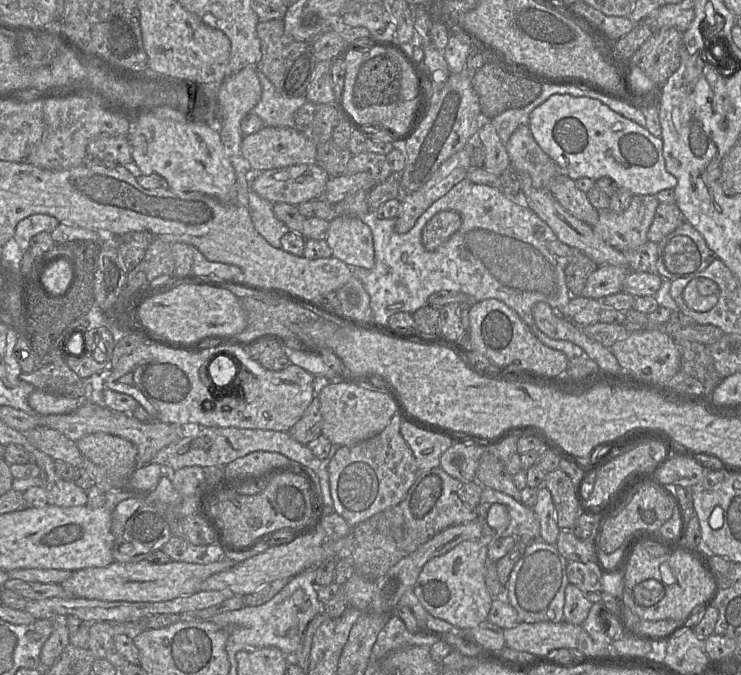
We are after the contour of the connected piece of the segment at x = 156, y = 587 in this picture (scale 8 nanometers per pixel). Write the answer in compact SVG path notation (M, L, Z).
M223 556L209 564L194 564L170 561L155 564L146 560L140 562L113 562L106 567L85 568L72 571L72 575L60 585L68 594L80 598L103 601L126 602L165 602L174 598L194 594L210 576L229 570L237 563Z

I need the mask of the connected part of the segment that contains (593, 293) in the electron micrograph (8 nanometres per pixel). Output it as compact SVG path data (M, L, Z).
M600 265L588 277L582 296L600 299L622 291L623 282L631 270L612 265Z

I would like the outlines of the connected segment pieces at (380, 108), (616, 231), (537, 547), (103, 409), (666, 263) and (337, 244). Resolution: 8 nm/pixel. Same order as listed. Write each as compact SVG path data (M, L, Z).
M380 46L350 51L345 58L342 89L343 106L356 122L405 132L416 104L416 82L411 67L398 52Z
M633 195L629 207L620 214L610 210L599 211L599 220L593 230L619 251L637 248L648 241L647 234L659 203L654 195Z
M533 539L523 556L514 565L504 587L504 598L517 611L519 621L527 623L564 621L565 589L570 583L566 567L568 560L554 544Z
M81 402L81 405L71 413L40 417L39 427L56 430L74 442L97 432L121 437L133 443L137 449L136 468L151 463L161 449L178 442L186 436L187 431L190 431L189 428L184 428L179 424L166 424L159 421L142 423L130 413L113 411L101 402Z
M687 221L665 236L657 246L658 275L669 280L701 272L717 259L703 236Z
M335 216L330 221L326 242L332 256L348 266L372 269L375 265L371 230L358 217Z

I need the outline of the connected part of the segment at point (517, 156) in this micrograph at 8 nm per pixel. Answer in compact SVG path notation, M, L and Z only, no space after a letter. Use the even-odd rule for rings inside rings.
M529 125L519 126L506 143L511 167L516 172L530 175L533 186L547 189L551 179L564 174L559 167L537 144Z

